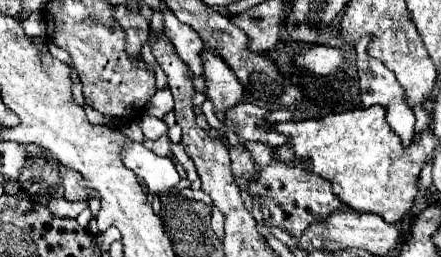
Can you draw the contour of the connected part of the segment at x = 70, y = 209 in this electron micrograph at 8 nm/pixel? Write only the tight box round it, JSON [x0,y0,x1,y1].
[48,199,88,217]

